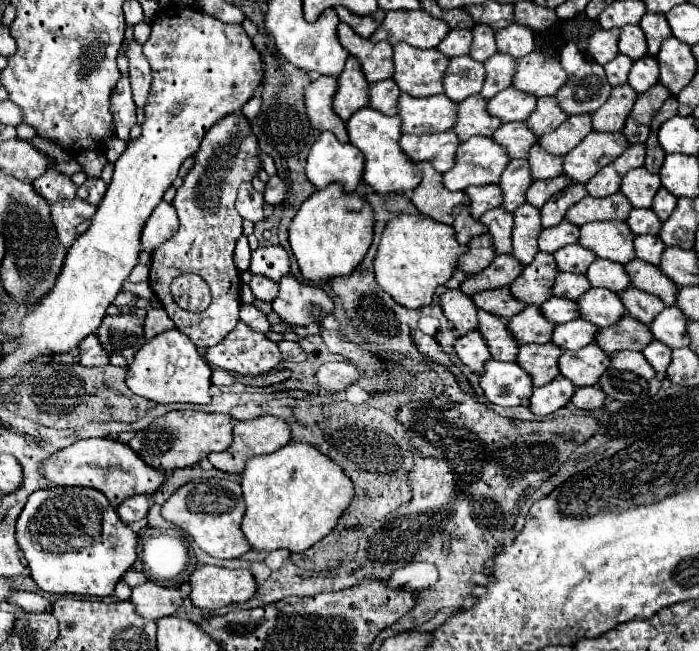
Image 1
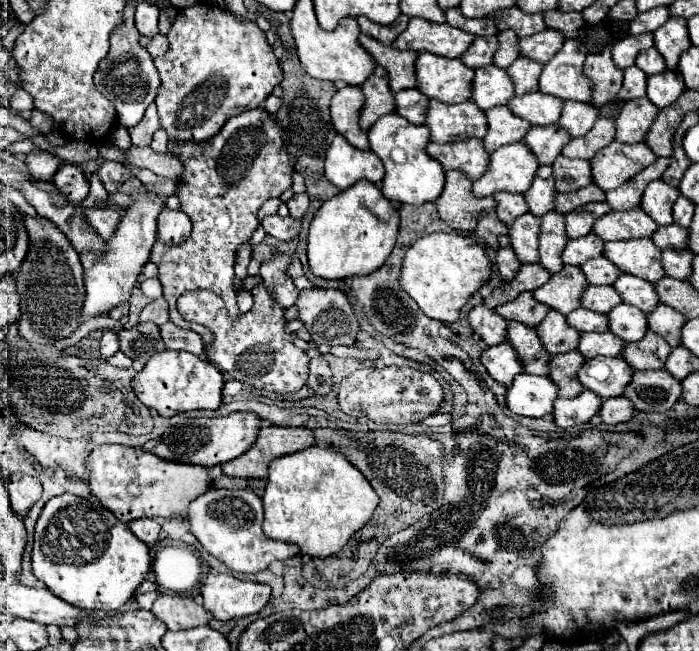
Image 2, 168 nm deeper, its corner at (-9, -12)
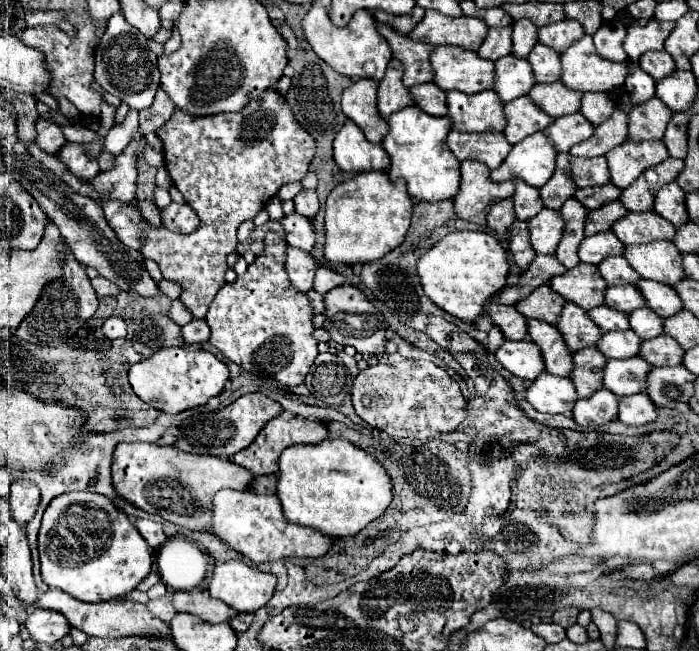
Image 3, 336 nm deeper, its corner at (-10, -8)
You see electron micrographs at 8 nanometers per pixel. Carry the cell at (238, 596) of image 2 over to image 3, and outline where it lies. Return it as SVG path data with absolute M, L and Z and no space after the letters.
M223 562L215 566L207 590L237 612L255 612L263 608L273 592L277 578L245 562Z

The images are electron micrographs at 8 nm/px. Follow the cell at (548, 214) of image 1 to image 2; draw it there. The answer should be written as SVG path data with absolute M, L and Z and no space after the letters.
M598 202L598 204L588 204L588 206L584 206L576 212L566 214L566 232L568 232L568 236L570 238L582 238L582 236L590 234L594 222L610 210L612 208L606 202Z

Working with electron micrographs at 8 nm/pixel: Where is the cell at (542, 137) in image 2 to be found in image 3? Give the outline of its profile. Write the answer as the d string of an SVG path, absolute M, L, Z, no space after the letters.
M575 112L575 114L569 114L569 116L555 118L543 130L543 134L549 136L549 140L553 142L557 152L569 152L569 148L573 144L587 140L593 134L593 130L595 130L595 126L589 124L579 112Z

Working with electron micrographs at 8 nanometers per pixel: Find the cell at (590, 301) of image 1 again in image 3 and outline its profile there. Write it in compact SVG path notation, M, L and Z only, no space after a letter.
M649 308L633 310L629 314L629 326L641 340L649 340L653 336L663 334L663 318L651 312Z

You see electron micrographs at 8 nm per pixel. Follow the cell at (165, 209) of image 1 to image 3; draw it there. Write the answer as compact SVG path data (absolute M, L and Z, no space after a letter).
M171 202L167 208L161 210L161 222L165 228L177 234L191 234L199 226L199 218L187 204Z

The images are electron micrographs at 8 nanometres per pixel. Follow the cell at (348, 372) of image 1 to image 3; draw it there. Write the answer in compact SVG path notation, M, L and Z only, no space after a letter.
M429 360L381 362L361 370L351 388L355 412L369 426L393 438L429 440L443 432L453 432L465 420L465 398L457 382Z

